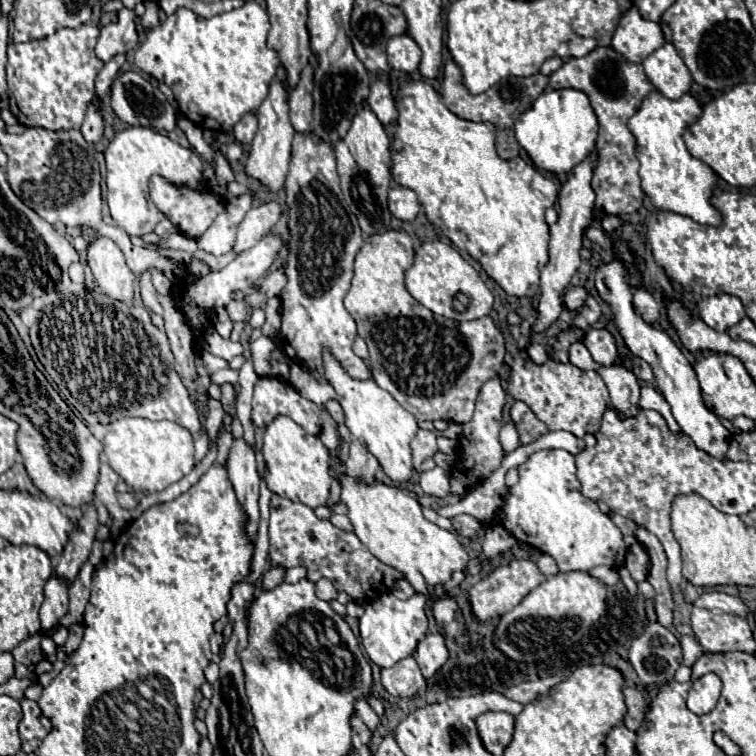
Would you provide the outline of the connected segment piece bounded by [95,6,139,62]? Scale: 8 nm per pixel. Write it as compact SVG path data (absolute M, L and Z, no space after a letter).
M123 6L115 14L117 20L101 28L101 36L95 46L95 54L103 62L109 62L109 58L113 58L115 54L133 50L139 44L139 34L135 30L135 12Z

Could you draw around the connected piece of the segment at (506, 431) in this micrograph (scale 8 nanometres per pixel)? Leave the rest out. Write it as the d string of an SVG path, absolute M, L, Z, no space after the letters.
M503 424L503 428L501 428L501 446L503 446L503 450L509 454L509 452L513 452L521 442L519 442L519 434L517 434L517 430L515 430L515 426L513 424Z

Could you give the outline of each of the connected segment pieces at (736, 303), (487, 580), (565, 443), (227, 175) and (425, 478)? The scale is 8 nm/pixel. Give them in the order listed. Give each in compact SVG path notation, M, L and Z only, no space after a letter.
M717 294L697 302L701 320L717 332L727 332L731 326L745 318L745 308L739 298L731 294Z
M511 560L505 566L495 568L489 576L481 578L481 582L477 582L471 590L469 590L469 604L471 604L471 612L479 622L487 622L493 620L497 616L507 614L509 610L513 610L533 588L537 588L541 582L545 580L545 576L537 570L535 562L531 560Z
M563 430L547 432L537 442L539 442L539 450L543 450L543 448L563 448L563 450L571 452L573 456L577 456L579 452L585 450L585 442L581 438L573 436L571 432L563 432Z
M217 152L217 156L215 156L215 162L217 162L217 168L215 168L217 184L219 184L221 188L227 188L227 184L235 180L235 176L233 176L233 170L231 170L229 162L225 160L225 156L223 156L221 152Z
M433 468L429 472L423 472L419 478L421 490L429 496L437 496L437 498L445 498L449 496L449 472L443 468Z

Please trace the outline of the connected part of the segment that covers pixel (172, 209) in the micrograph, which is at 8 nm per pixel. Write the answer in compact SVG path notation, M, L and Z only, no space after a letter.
M153 174L149 180L149 198L155 204L155 208L161 214L165 214L169 218L169 222L189 240L199 240L203 236L203 232L213 224L217 214L221 214L225 210L225 202L221 200L221 196L215 196L209 188L193 190L193 188L187 188L181 184L173 184L159 174Z

